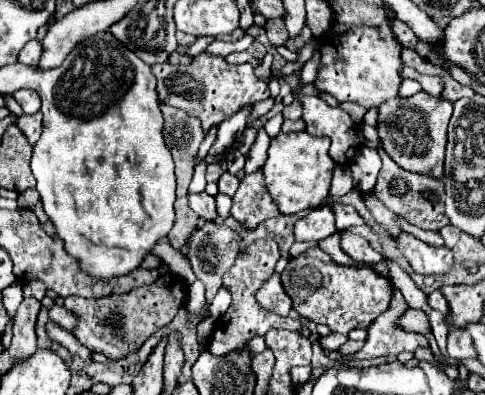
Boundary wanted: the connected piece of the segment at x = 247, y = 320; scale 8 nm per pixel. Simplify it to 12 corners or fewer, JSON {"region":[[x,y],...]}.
{"region":[[253,242],[225,272],[233,302],[217,320],[209,352],[243,348],[299,318],[263,310],[255,298],[275,272],[279,246]]}

